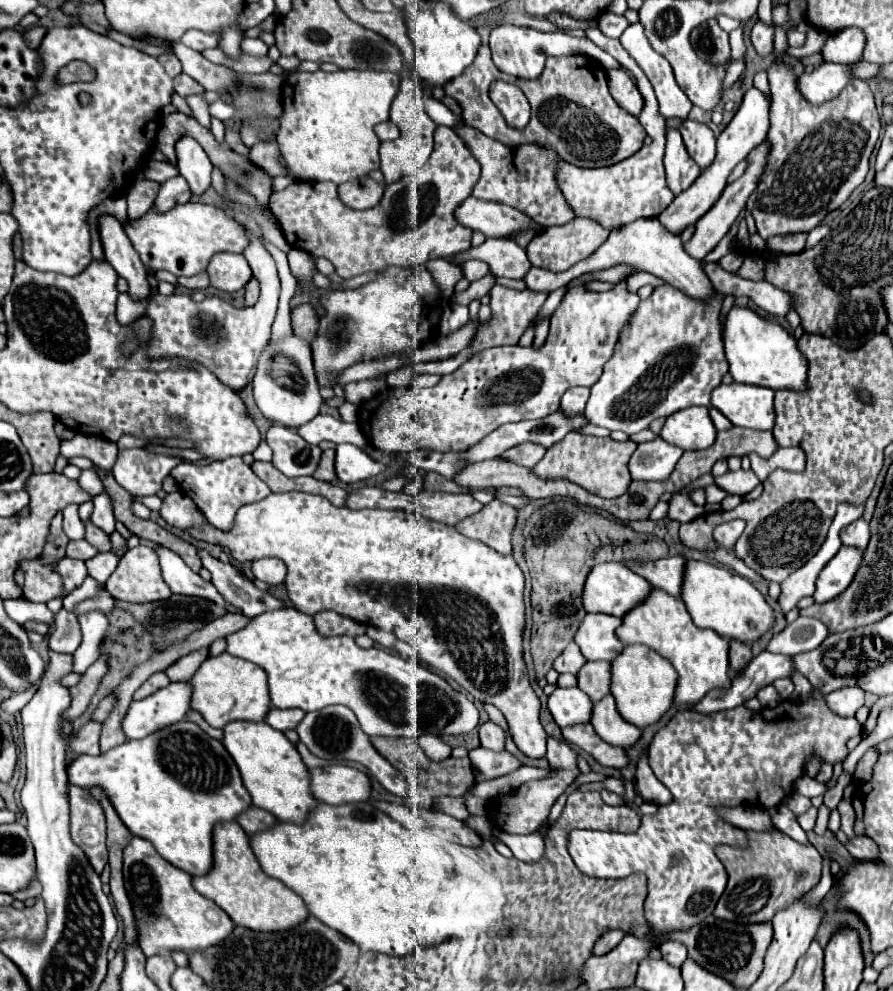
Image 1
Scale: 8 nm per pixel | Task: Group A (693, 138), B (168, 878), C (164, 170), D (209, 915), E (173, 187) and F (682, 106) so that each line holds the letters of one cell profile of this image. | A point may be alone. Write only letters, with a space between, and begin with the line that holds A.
A
B D
C
E
F

